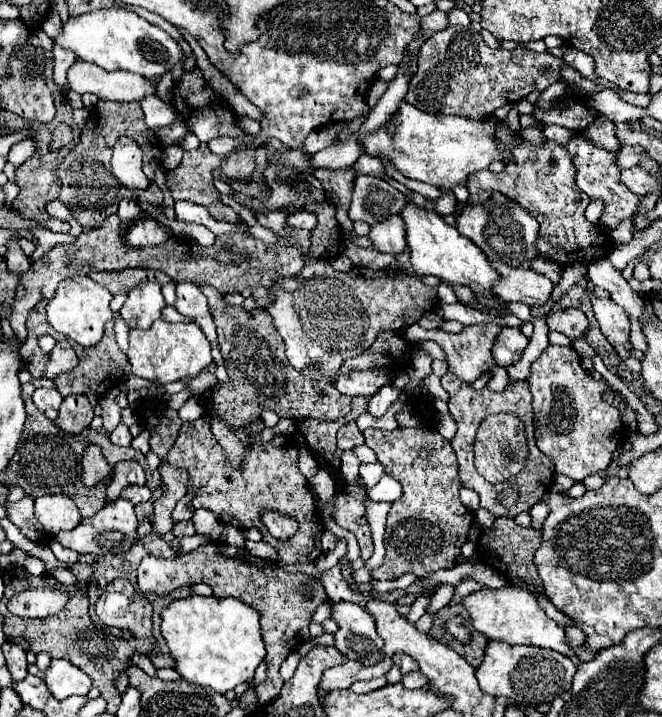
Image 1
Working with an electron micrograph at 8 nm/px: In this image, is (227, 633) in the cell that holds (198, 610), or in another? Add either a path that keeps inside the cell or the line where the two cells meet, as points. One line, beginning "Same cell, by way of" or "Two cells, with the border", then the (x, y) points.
Same cell, by way of (210, 623)

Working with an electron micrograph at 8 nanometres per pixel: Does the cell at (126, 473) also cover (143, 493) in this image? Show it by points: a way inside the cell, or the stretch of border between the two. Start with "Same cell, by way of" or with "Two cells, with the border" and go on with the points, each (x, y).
Two cells, with the border (120, 497), (121, 491), (125, 487), (127, 487), (127, 485), (143, 486), (146, 484)

